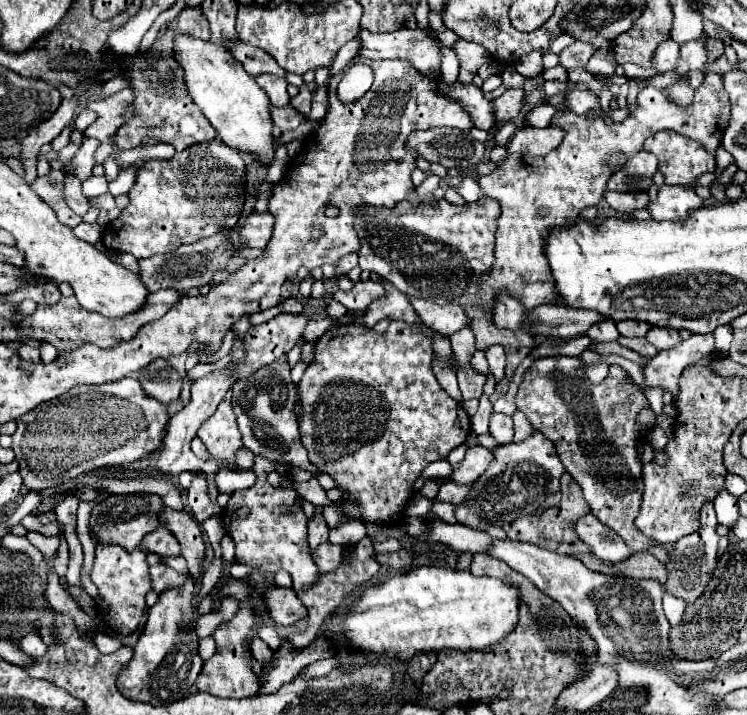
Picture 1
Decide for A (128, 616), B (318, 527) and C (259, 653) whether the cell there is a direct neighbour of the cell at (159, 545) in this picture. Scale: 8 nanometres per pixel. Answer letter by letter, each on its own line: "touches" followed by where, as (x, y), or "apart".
A: touches (144, 548)
B: apart
C: apart

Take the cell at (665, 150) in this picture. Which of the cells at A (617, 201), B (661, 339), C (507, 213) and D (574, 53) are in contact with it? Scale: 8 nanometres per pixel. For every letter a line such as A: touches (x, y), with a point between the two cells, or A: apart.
A: apart
B: apart
C: touches (681, 134)
D: apart

